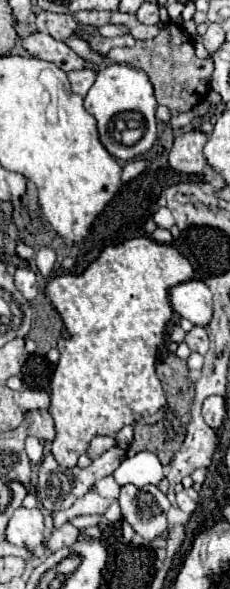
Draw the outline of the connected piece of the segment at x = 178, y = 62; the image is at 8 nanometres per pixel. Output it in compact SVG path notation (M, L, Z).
M168 23L160 25L160 33L148 41L136 41L134 47L116 47L106 55L112 63L126 63L130 67L142 69L154 87L154 97L160 105L166 105L172 115L180 115L192 107L196 107L210 89L212 75L212 59L200 59L194 53L192 37L178 25Z

